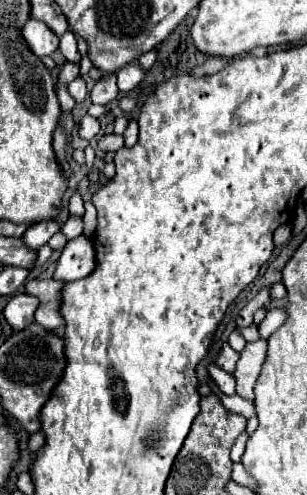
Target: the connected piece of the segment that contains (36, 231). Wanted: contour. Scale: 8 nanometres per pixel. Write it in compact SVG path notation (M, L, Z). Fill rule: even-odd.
M43 221L43 223L31 225L23 235L23 243L29 245L29 249L39 251L39 247L45 245L51 239L51 235L55 235L57 231L59 231L59 225L55 221Z

